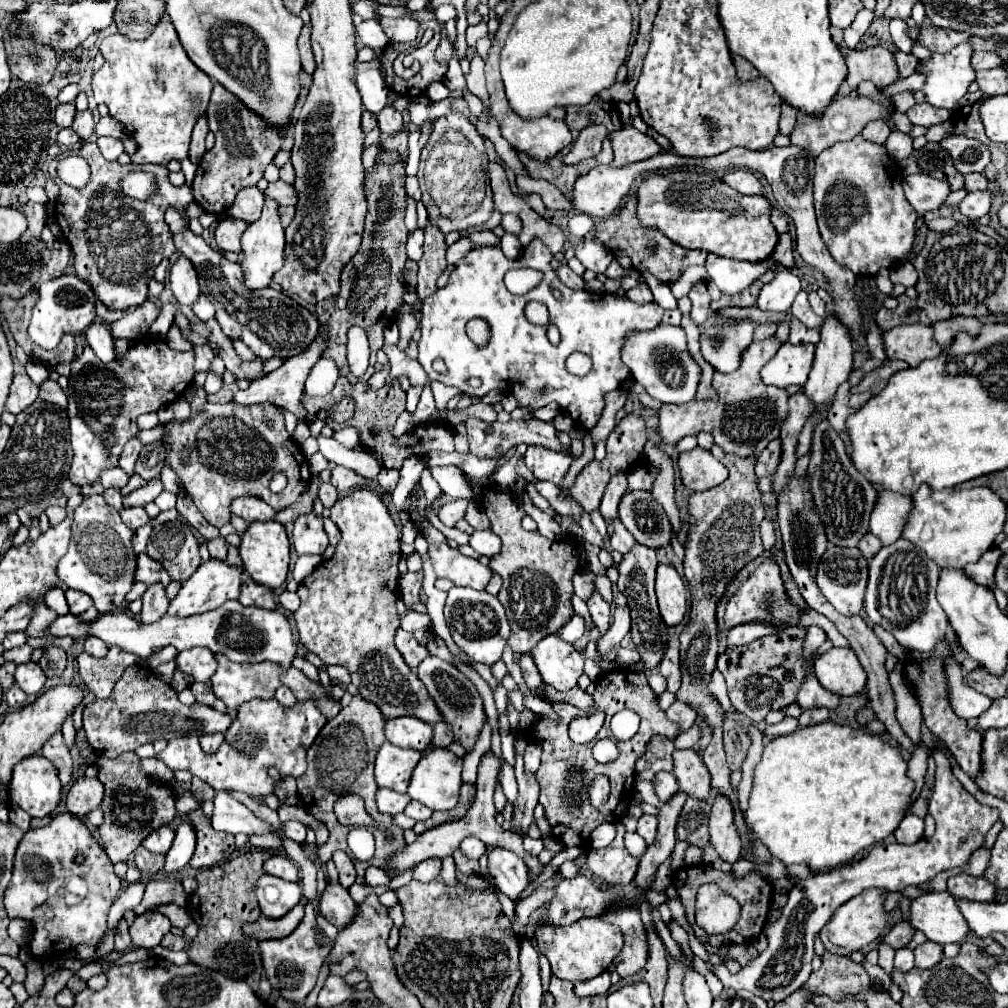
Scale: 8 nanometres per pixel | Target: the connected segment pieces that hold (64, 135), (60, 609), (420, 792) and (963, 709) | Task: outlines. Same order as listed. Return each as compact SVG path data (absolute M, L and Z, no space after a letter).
M64 128L58 132L58 144L64 146L64 148L72 148L76 142L78 142L78 134L72 130L72 128Z
M52 588L52 590L48 590L48 594L44 594L42 602L44 602L44 604L46 604L48 608L50 608L50 610L58 612L60 616L68 614L68 604L66 604L66 596L64 596L64 590L60 590L60 588Z
M442 748L424 752L414 768L408 794L430 810L452 810L460 798L460 764L462 760Z
M952 658L948 662L948 682L950 682L950 698L952 698L952 708L960 718L978 718L984 710L988 710L988 706L992 704L992 700L980 692L974 692L962 676L960 664Z

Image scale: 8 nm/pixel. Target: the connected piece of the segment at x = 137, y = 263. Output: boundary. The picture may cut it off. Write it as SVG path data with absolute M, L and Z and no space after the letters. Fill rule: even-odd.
M94 142L84 144L80 150L58 154L50 162L48 174L60 186L60 196L56 200L54 214L64 238L70 242L74 254L72 266L76 276L86 280L98 294L100 302L112 310L132 310L140 306L148 298L148 280L154 276L154 268L164 258L176 252L172 234L168 232L168 224L164 222L164 212L168 206L182 210L186 204L190 204L194 200L190 186L172 186L168 180L168 168L164 166L122 166L118 162L110 162L102 156ZM66 154L78 154L86 158L92 168L88 184L80 190L66 186L56 174L58 160L62 160ZM134 170L152 172L156 178L158 190L148 200L128 198L120 190L120 180Z

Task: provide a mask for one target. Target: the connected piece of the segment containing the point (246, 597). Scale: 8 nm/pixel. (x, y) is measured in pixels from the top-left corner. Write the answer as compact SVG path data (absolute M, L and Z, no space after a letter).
M244 572L242 576L246 582L242 584L242 594L240 594L240 602L244 606L260 606L266 610L274 610L276 602L274 602L274 592L268 586L260 586L256 582L252 582L252 578Z

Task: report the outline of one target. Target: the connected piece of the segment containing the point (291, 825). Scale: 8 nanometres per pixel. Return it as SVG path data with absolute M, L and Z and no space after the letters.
M286 822L284 824L284 834L290 840L294 840L294 842L304 844L304 840L306 840L306 826L302 822Z

